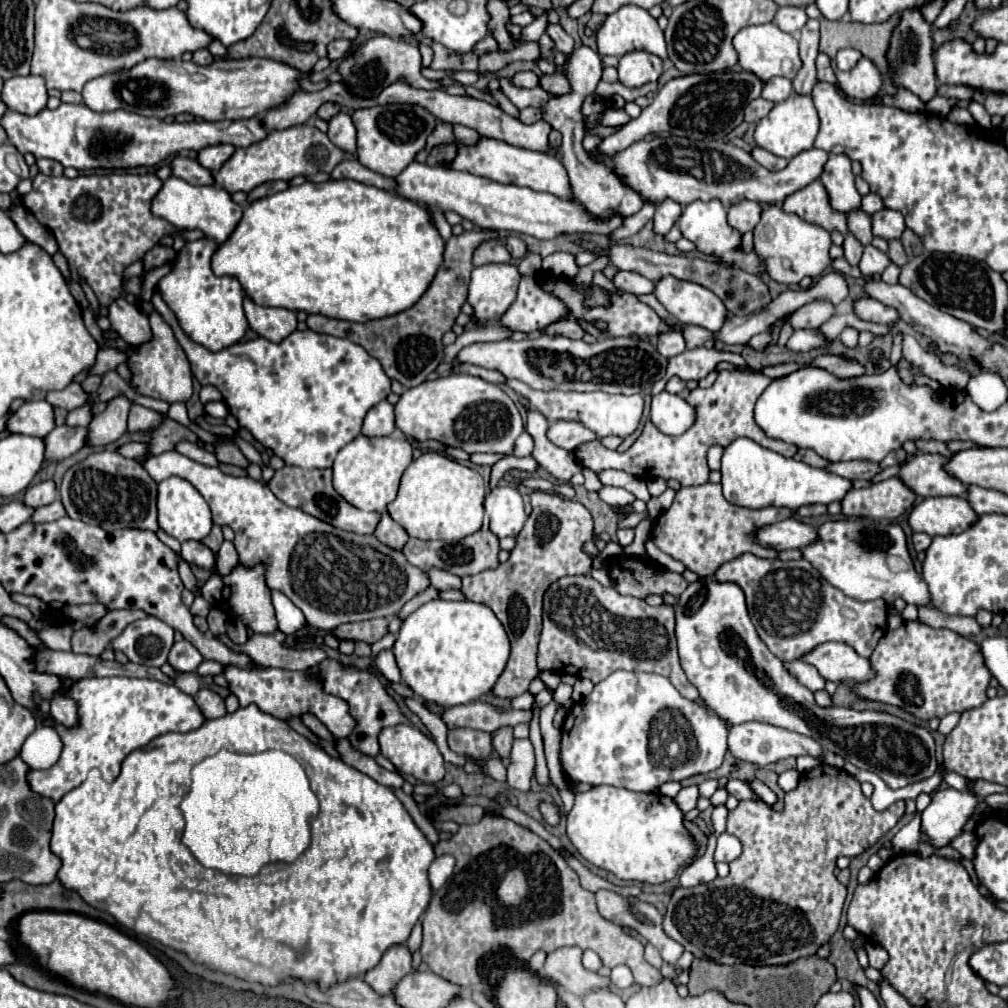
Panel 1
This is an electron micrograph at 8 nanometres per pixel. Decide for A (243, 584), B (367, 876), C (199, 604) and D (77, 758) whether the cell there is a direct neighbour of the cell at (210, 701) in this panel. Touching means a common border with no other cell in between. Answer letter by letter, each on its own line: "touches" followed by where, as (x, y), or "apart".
A: apart
B: touches (215, 717)
C: apart
D: touches (198, 707)

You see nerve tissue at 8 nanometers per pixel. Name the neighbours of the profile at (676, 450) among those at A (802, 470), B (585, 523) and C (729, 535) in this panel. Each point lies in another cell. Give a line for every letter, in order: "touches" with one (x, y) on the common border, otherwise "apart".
A: touches (760, 445)
B: apart
C: touches (695, 485)

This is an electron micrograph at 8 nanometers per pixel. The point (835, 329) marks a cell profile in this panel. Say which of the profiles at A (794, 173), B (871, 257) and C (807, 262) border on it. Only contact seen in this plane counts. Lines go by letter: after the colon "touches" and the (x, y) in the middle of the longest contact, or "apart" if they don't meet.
A: apart
B: apart
C: apart

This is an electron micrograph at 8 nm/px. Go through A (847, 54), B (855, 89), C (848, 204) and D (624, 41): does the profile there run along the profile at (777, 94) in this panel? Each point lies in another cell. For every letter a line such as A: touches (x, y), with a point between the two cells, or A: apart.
A: apart
B: apart
C: apart
D: apart

